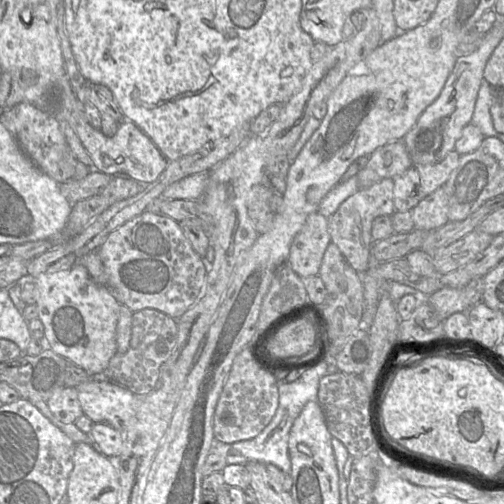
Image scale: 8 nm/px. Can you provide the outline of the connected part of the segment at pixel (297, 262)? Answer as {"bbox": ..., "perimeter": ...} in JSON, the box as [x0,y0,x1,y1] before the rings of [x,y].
{"bbox":[287,211,331,279],"perimeter":[[[318,211],[311,213],[301,230],[294,237],[287,262],[292,270],[302,279],[318,275],[326,248],[331,243],[328,231],[328,219]]]}

